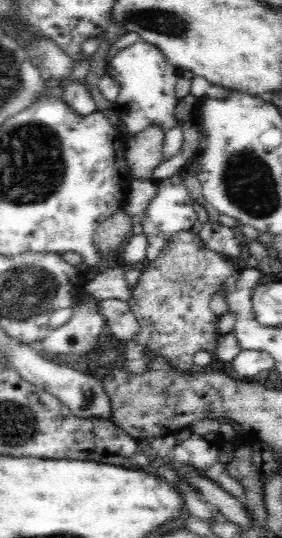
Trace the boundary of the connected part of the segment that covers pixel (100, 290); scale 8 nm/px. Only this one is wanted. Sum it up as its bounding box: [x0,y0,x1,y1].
[84,265,130,301]

